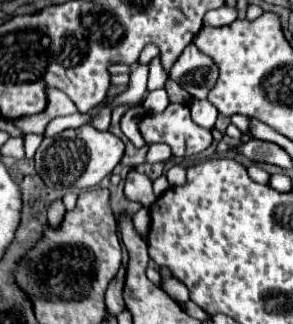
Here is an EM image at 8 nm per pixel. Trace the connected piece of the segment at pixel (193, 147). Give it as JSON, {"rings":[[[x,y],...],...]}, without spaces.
{"rings":[[[170,104],[162,114],[148,114],[138,126],[140,134],[148,142],[168,144],[174,156],[198,154],[212,142],[210,130],[192,122],[190,108],[186,104]]]}

